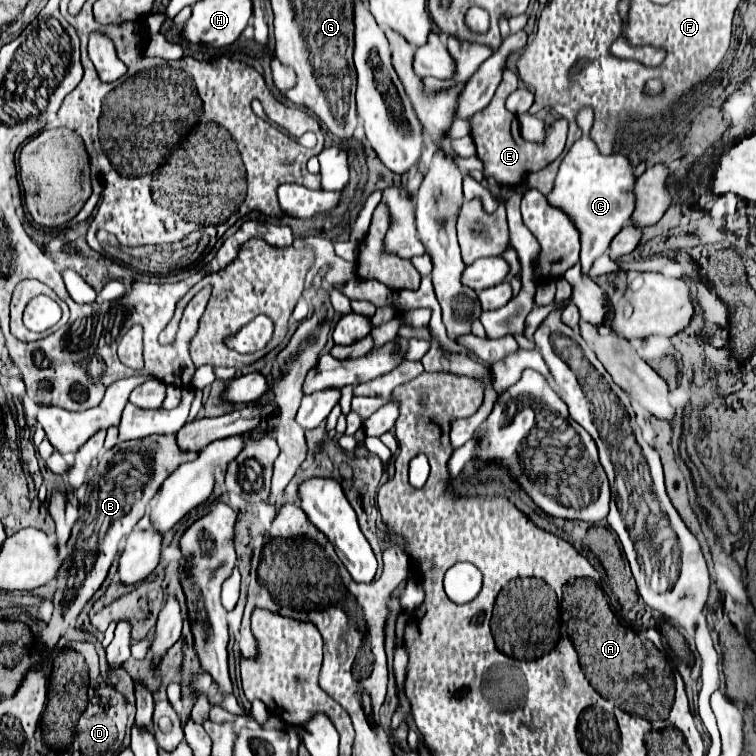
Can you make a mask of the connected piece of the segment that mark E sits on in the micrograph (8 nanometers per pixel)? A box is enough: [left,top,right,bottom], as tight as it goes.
[471,70,569,186]

